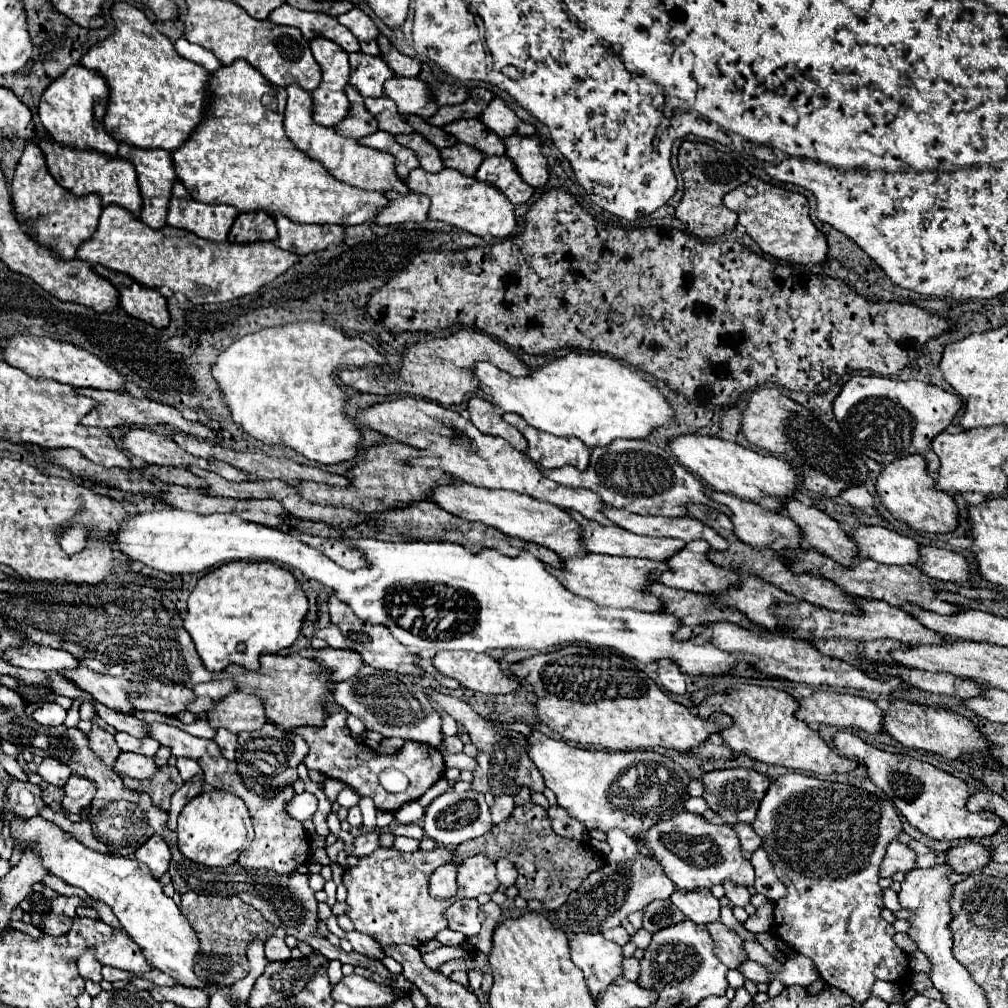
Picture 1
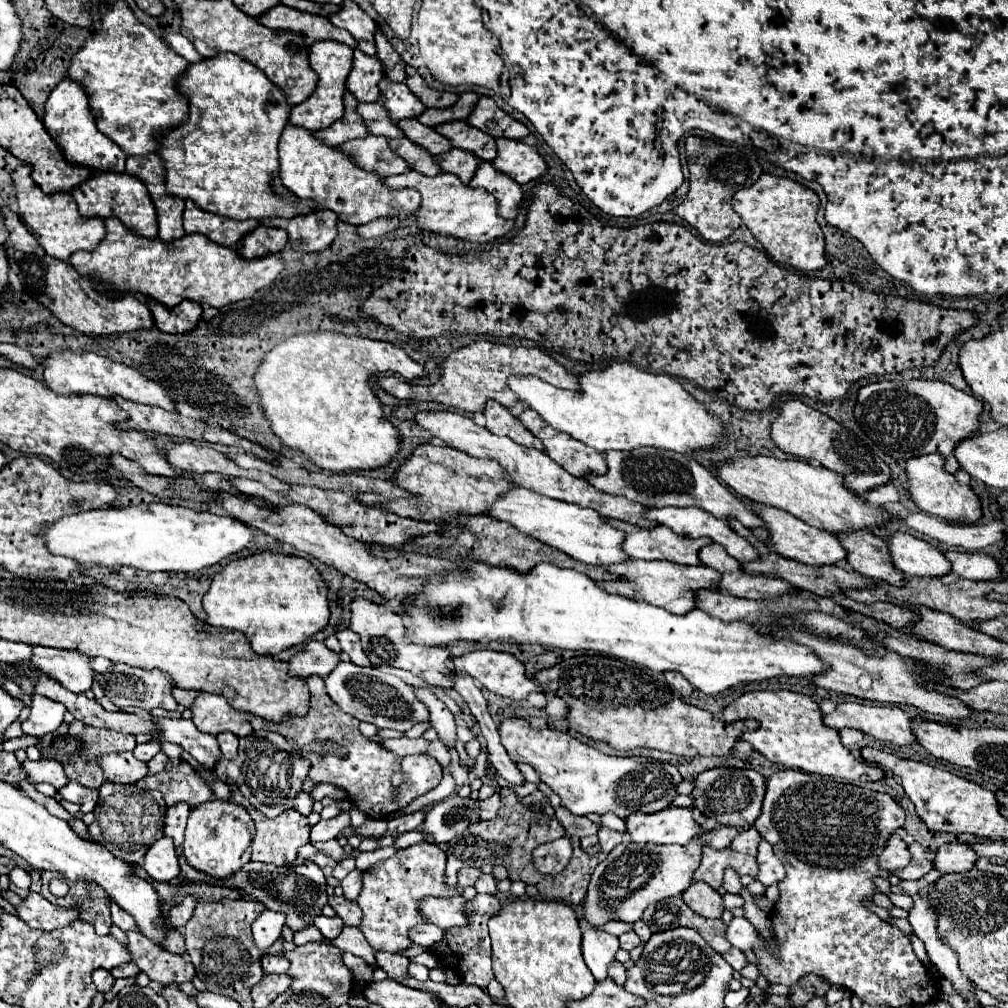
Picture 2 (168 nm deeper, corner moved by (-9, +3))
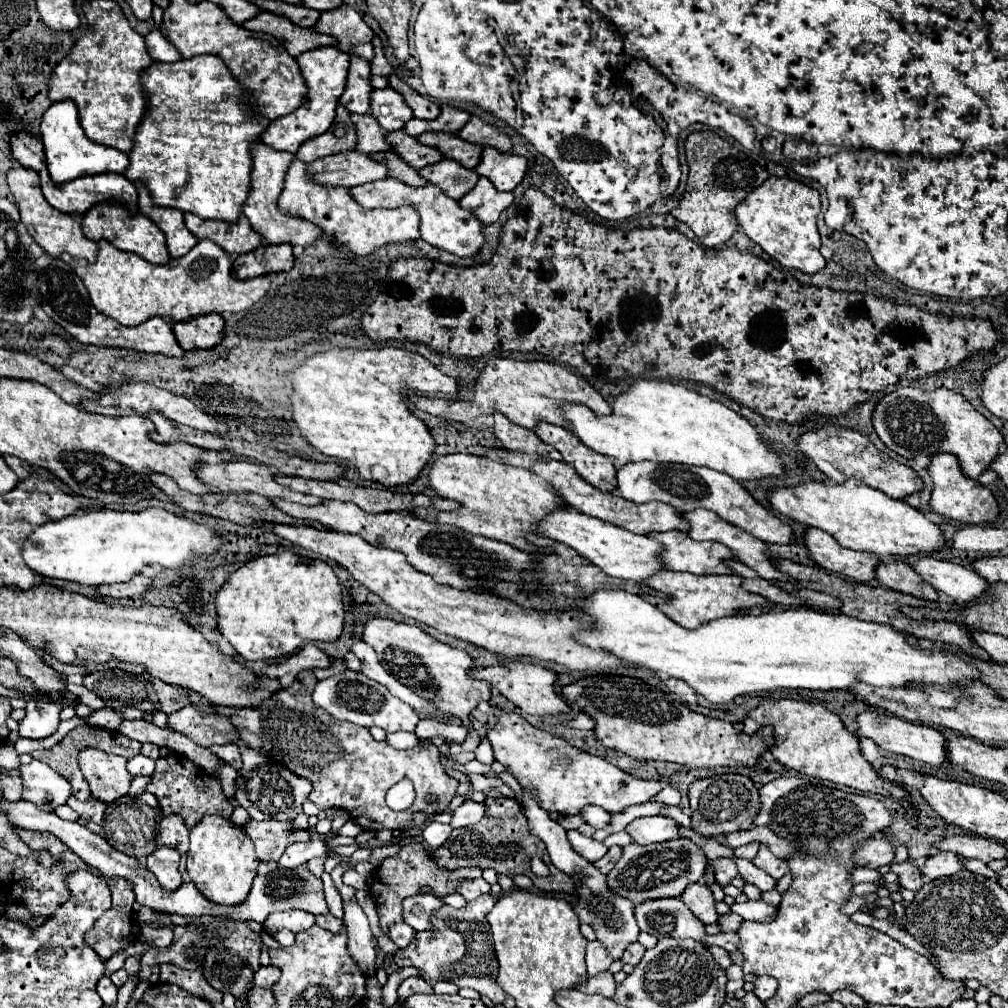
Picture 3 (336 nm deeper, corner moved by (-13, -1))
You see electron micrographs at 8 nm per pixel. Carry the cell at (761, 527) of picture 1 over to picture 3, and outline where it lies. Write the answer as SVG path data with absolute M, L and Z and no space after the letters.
M808 527L804 533L804 545L810 555L810 559L836 575L850 577L858 583L866 583L874 579L874 569L880 563L876 555L870 555L866 551L852 551L846 547L840 547L836 539L832 539L826 531Z

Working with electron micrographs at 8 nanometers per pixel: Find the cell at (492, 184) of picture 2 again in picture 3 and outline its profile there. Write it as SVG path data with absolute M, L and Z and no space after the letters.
M480 177L476 187L460 199L460 205L464 209L472 211L480 221L484 221L484 225L492 225L498 221L500 213L508 205L512 205L512 201L514 201L514 193L498 191L498 189L494 189L490 179Z

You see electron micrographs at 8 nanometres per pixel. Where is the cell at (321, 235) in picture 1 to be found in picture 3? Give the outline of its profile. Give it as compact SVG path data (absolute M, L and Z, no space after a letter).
M264 143L254 147L254 165L252 165L252 191L248 195L248 201L244 203L244 215L252 223L256 231L266 239L266 243L290 243L290 245L300 245L300 247L310 247L320 235L322 229L314 225L312 221L306 221L302 217L286 215L278 209L278 195L284 187L284 173L294 159L292 153L288 151L276 151Z

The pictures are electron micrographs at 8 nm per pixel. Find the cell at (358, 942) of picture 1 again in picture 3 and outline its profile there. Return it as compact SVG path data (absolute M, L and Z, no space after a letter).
M408 977L398 987L398 997L404 1001L404 997L410 997L414 993L432 993L432 985L426 983L422 977Z

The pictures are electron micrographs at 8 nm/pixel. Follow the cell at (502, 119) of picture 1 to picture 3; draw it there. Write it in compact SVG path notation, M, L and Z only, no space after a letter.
M472 115L470 121L464 125L464 129L460 129L458 135L464 141L470 141L470 143L476 143L482 147L496 147L498 151L504 151L504 153L512 149L510 137L496 125L482 121L478 115Z

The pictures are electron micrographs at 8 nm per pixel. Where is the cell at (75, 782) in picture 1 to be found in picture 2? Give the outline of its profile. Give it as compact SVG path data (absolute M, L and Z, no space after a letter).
M70 781L68 785L64 785L60 791L60 797L64 801L70 801L70 803L76 803L80 805L80 811L82 813L90 813L94 811L96 807L96 801L98 801L98 791L96 789L86 789L74 781Z

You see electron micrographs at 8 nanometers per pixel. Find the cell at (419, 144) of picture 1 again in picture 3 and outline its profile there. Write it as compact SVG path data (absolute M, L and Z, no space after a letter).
M384 151L384 153L374 153L372 157L376 157L378 161L384 161L390 169L390 177L396 177L408 185L428 185L428 181L418 173L418 169L412 169L398 153L394 151Z

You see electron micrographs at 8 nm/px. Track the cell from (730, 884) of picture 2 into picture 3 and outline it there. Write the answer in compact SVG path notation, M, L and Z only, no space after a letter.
M720 859L714 863L714 877L720 885L728 885L738 877L738 869L732 859Z

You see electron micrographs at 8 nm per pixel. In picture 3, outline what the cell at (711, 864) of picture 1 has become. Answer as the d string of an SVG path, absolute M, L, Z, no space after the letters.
M656 815L656 817L640 817L632 821L626 831L632 835L634 843L638 845L650 845L650 843L662 843L662 841L672 841L680 837L680 825L678 821Z

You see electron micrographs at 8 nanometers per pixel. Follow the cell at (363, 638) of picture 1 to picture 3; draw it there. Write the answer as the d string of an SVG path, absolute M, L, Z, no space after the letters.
M374 617L366 623L362 639L376 651L380 663L390 675L394 675L400 683L412 687L418 695L434 701L442 711L466 719L480 701L490 699L490 685L468 675L468 669L472 667L472 657L462 649L436 641L416 625L400 623L386 617Z

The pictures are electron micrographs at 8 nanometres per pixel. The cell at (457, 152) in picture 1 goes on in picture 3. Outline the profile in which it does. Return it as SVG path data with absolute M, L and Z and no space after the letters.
M442 159L436 165L426 165L420 169L420 175L434 185L440 185L444 193L452 199L462 199L478 181L478 173L474 169L466 169L454 159Z

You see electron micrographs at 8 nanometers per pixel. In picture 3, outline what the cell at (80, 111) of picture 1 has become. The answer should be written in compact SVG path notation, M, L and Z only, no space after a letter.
M70 99L50 105L50 109L42 117L40 137L42 137L44 149L46 149L46 163L48 163L48 171L50 171L50 177L54 183L66 183L76 177L100 175L100 173L122 175L128 169L128 155L126 153L116 151L114 147L94 143L92 139L88 139L84 135L84 129L80 127L78 107Z

